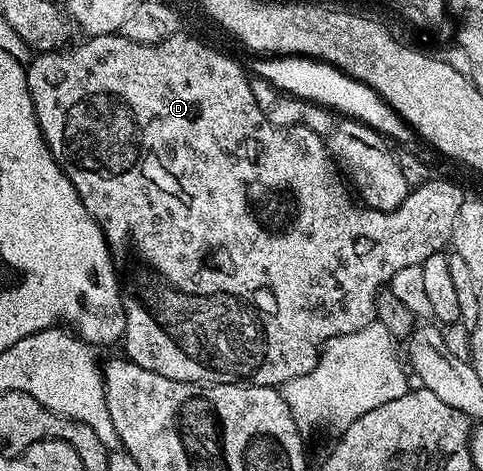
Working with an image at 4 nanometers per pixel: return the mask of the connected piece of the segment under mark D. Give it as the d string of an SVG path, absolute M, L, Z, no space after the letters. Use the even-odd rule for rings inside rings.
M119 32L86 37L81 41L85 42L34 53L27 63L25 79L37 123L51 156L67 180L71 180L75 192L79 192L79 200L83 200L87 212L99 224L114 259L129 269L133 290L126 289L123 294L123 354L128 361L139 364L139 368L159 372L159 376L167 376L167 380L180 382L280 388L295 380L295 376L311 372L311 368L317 366L321 347L326 342L370 326L375 321L377 293L390 285L397 272L408 266L422 266L427 256L442 253L452 243L455 216L459 216L459 208L467 201L455 183L430 180L412 187L399 208L372 210L355 200L322 135L311 132L306 126L276 126L259 112L259 104L255 104L255 96L251 96L251 78L246 67L228 58L223 51L192 38L188 32L171 36L158 46L127 40ZM153 274L161 278L165 290L153 290Z

